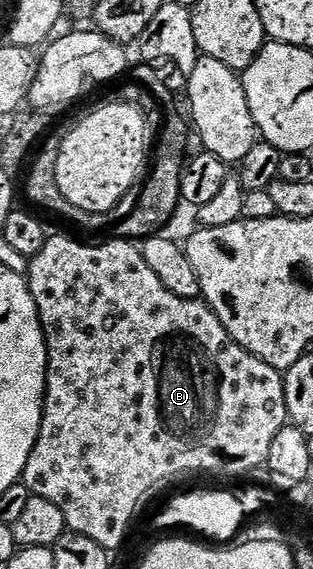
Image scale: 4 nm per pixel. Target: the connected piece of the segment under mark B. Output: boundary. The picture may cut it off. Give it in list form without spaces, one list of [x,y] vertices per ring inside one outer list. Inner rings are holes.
[[[52,235],[49,236],[48,241],[42,247],[42,251],[38,251],[38,255],[29,260],[26,280],[30,295],[34,295],[34,303],[38,307],[38,315],[44,328],[44,338],[48,348],[48,378],[46,379],[46,391],[44,392],[44,417],[40,420],[40,430],[38,431],[38,439],[34,443],[34,451],[30,451],[30,459],[26,459],[22,483],[31,491],[32,496],[50,499],[50,503],[57,505],[61,509],[62,515],[66,515],[66,523],[71,532],[86,535],[86,539],[94,539],[94,543],[98,543],[102,548],[115,551],[127,539],[128,528],[131,527],[132,520],[135,519],[136,512],[139,511],[140,504],[144,501],[144,496],[151,491],[152,481],[164,481],[167,477],[178,476],[179,473],[248,473],[251,469],[258,468],[259,465],[261,468],[270,455],[270,443],[274,443],[274,435],[278,435],[278,431],[282,431],[282,427],[289,424],[289,420],[288,408],[286,407],[286,391],[284,390],[284,373],[279,369],[270,367],[270,363],[266,363],[244,350],[228,334],[226,327],[218,319],[218,315],[203,300],[182,299],[178,295],[174,295],[174,291],[166,291],[166,287],[162,287],[162,279],[158,279],[158,275],[154,275],[154,271],[150,271],[146,259],[140,254],[139,244],[128,239],[111,240],[106,242],[105,245],[82,245],[72,237],[56,237],[56,235]]]

